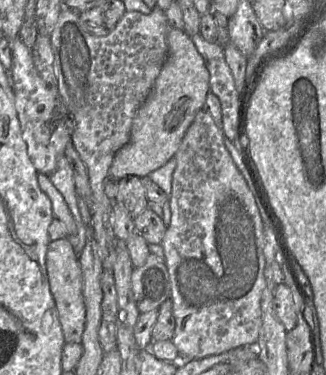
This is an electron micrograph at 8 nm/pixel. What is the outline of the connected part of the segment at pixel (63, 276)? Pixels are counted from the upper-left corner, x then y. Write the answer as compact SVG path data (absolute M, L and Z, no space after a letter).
M68 238L50 241L46 254L46 270L59 322L66 343L81 343L86 322L82 271L73 245Z

